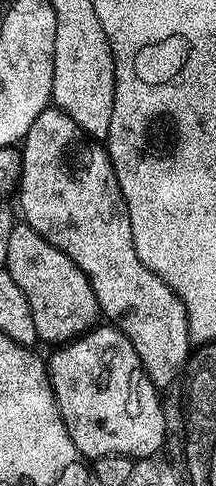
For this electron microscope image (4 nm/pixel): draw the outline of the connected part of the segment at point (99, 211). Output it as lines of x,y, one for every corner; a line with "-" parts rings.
56,107
45,109
35,123
31,123
31,131
27,131
21,151
21,180
19,182
19,198
21,197
21,213
24,224
30,225
40,237
47,239
51,247
63,251
83,275
91,283
95,291
97,308
100,316
114,329
118,329
135,347
135,355
139,355
143,371
151,379
158,391
165,391
176,381
185,362
191,356
189,324
183,303
135,255
135,239
131,235
131,215
129,203
123,199
123,191
119,191
119,179
115,179
113,164
109,158
109,150
100,140
88,137
63,110

